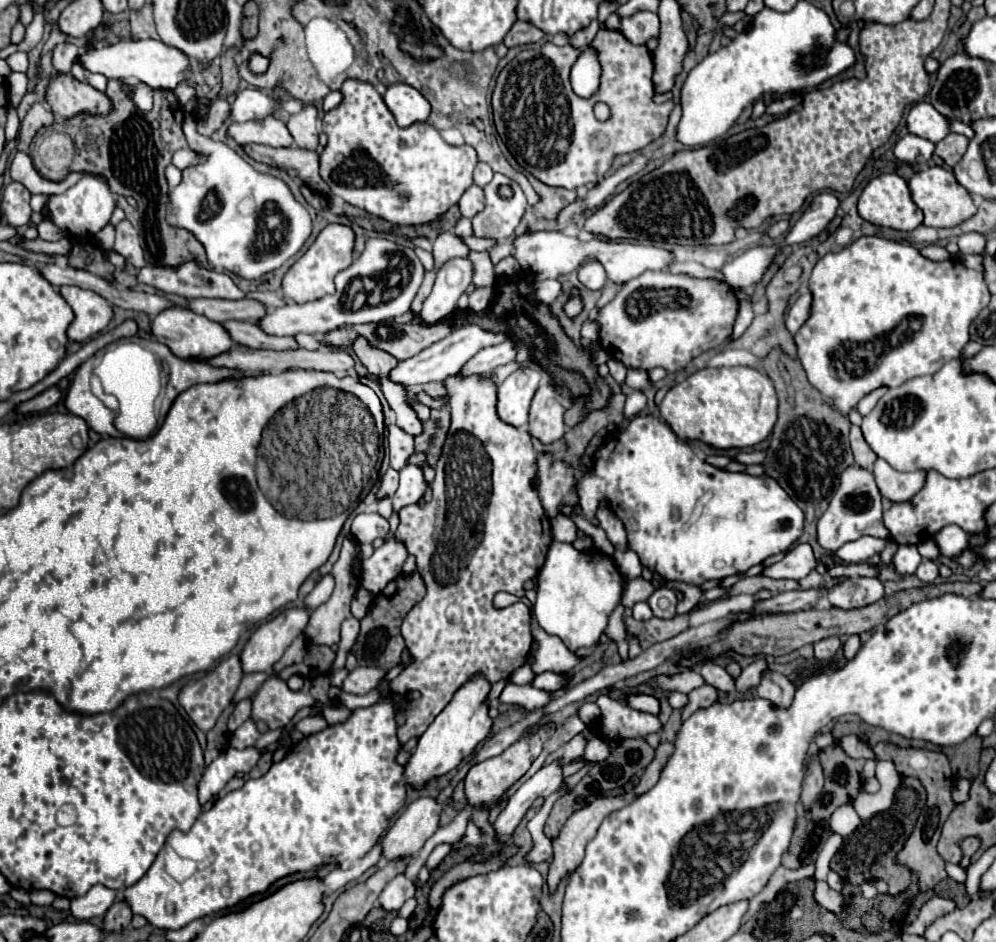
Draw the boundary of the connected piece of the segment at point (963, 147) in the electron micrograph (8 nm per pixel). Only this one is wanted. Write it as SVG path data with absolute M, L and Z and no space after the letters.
M949 133L943 141L939 141L935 145L935 153L949 165L955 167L959 163L959 159L965 155L969 145L969 139L965 135L957 135L957 133Z

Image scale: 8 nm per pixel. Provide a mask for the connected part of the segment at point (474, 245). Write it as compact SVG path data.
M461 237L469 251L491 251L491 247L495 247L495 241L491 239L479 239L479 237Z

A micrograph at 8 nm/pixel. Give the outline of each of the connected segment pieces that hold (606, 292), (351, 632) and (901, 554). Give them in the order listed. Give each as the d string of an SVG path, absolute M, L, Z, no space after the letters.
M607 283L607 287L603 289L603 293L601 293L601 297L599 297L599 301L597 301L597 305L595 305L595 311L599 311L603 305L607 305L615 295L617 295L617 291L619 291L619 283Z
M347 619L341 627L341 641L337 645L337 657L333 663L333 671L345 667L345 657L351 651L353 643L357 639L357 633L359 633L359 619Z
M901 545L893 557L893 565L899 573L911 575L915 573L917 565L921 563L921 555L917 551L917 545Z

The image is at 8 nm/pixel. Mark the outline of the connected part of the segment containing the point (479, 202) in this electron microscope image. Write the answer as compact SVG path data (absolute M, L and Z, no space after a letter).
M471 185L465 195L461 197L459 201L459 209L461 209L461 215L463 217L475 217L479 211L483 211L483 205L485 205L485 197L483 197L483 189L477 187L477 185Z

